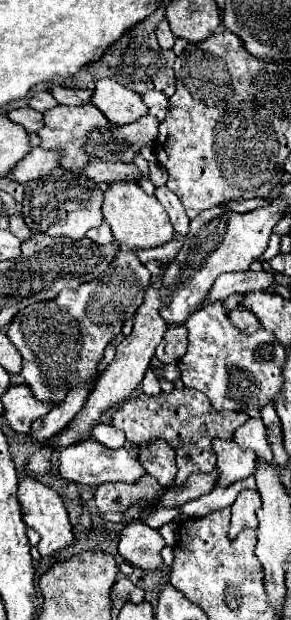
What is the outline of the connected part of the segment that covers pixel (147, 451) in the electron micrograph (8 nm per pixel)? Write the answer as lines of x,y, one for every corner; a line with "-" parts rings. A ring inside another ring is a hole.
154,441
150,447
140,449
142,467
148,475
156,477
160,485
172,487
176,479
176,463
174,463
174,449
170,449
164,441

